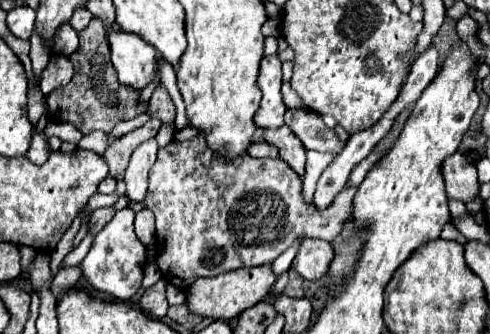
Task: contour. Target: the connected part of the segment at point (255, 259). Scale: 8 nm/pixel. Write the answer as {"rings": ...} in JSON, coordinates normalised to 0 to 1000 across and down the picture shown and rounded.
{"rings":[[[412,410],[384,422],[347,422],[322,452],[322,476],[306,506],[306,560],[298,620],[318,650],[322,710],[322,805],[335,835],[363,865],[384,865],[404,829],[441,829],[490,799],[527,799],[555,787],[608,710],[682,722],[714,650],[727,560],[706,560],[686,590],[682,614],[657,638],[616,596],[616,536],[576,476],[518,476],[506,458],[482,476],[461,476],[420,434]]]}

